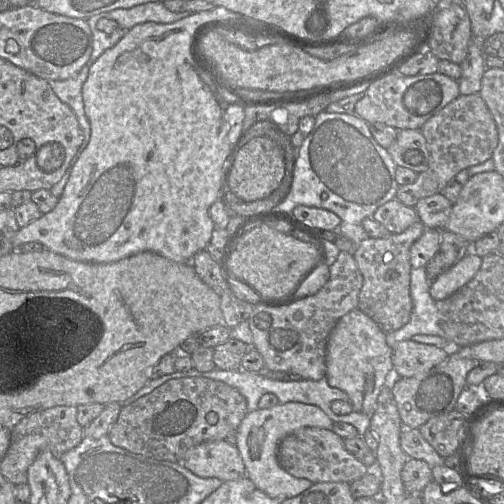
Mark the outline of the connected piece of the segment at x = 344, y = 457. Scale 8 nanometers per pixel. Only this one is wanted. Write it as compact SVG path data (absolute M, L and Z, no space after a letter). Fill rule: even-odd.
M305 427L285 437L279 444L277 459L281 467L297 478L305 478L312 483L346 482L348 484L368 472L361 461L346 448L343 439L333 430Z

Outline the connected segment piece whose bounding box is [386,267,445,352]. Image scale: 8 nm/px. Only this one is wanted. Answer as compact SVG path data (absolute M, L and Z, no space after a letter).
M412 268L410 294L413 310L409 322L398 330L386 332L392 352L395 344L410 340L417 334L437 335L445 338L445 333L438 323L437 301L430 294L426 268Z

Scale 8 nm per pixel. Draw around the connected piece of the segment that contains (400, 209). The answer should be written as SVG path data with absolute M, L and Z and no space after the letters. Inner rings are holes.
M397 198L381 205L374 212L373 219L381 223L392 234L402 233L420 221L416 210L402 204Z

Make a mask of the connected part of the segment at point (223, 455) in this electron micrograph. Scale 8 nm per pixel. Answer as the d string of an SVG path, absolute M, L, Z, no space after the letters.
M227 440L207 441L188 448L184 454L182 464L199 477L218 478L223 482L247 476L246 468L238 448Z

